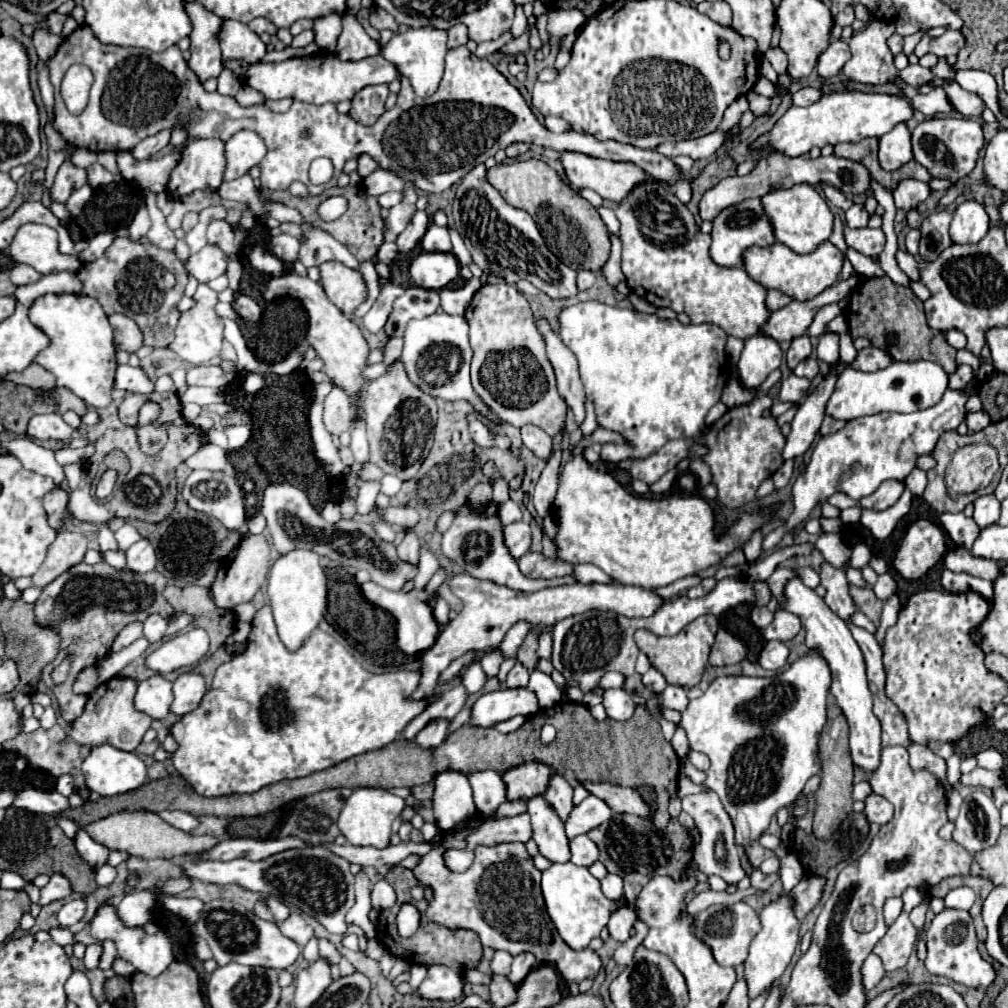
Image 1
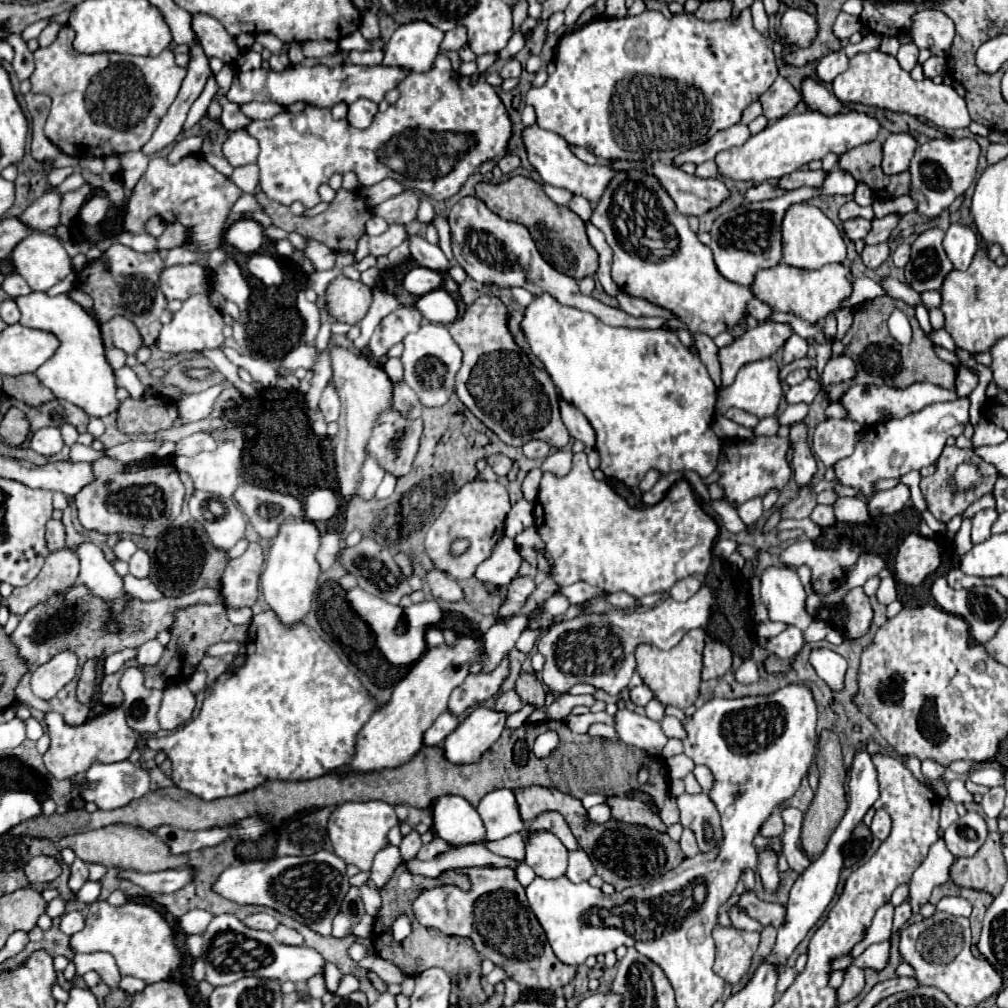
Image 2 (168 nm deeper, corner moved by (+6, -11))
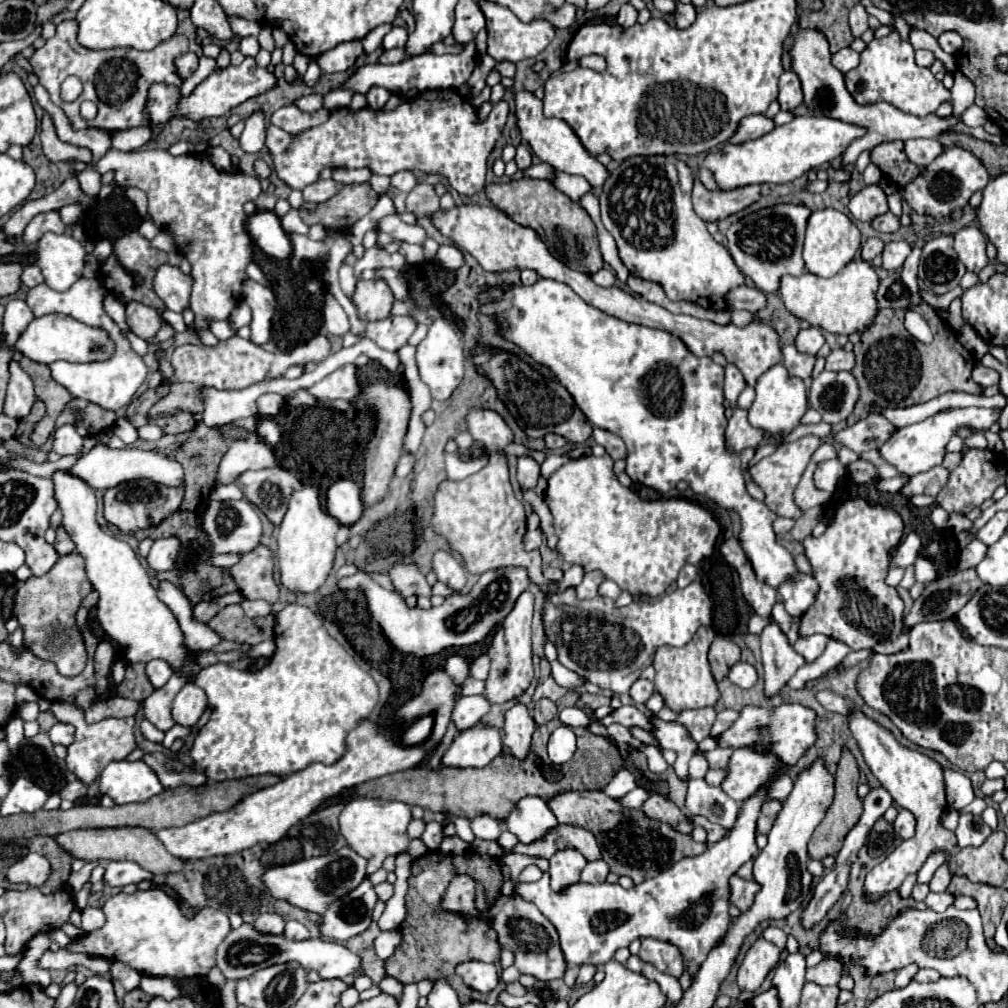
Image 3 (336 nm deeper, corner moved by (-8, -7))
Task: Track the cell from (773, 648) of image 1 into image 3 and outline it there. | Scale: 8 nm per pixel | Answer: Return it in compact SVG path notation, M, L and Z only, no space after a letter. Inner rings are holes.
M739 661L739 663L735 663L735 665L731 667L727 679L729 679L731 683L735 683L737 687L741 687L741 689L751 689L751 687L757 683L757 671L755 671L753 665Z

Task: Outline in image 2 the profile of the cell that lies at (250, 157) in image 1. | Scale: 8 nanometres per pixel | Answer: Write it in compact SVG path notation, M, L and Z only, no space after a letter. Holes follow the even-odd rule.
M243 129L233 131L229 139L223 143L223 157L231 163L231 167L243 167L257 163L259 143Z

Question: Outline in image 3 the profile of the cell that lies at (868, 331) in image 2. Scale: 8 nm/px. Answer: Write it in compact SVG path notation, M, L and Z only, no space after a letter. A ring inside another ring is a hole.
M923 303L919 311L935 335L931 345L923 345L909 335L909 331L903 327L903 309L881 309L875 323L861 335L861 341L855 345L857 363L853 367L853 375L861 387L861 399L855 413L847 419L849 425L865 419L871 405L895 409L931 401L947 391L965 391L975 395L983 391L983 387L971 379L975 355L959 343L957 333L947 329L947 323L927 303Z

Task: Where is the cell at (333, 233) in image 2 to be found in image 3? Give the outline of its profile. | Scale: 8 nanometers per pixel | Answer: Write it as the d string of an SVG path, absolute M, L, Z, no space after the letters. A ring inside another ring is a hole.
M369 183L343 185L343 189L337 195L323 203L317 203L313 211L301 207L301 219L307 225L321 223L323 227L347 231L357 219L371 211L373 201L369 197L369 189L371 189Z

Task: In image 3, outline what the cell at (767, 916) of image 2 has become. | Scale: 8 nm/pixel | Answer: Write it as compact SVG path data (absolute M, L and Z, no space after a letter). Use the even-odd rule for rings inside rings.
M733 875L733 877L729 879L729 891L731 891L729 901L731 901L735 907L739 907L741 911L745 911L745 909L751 907L753 897L755 897L755 893L759 891L759 885L753 883L753 881L745 881L745 879L739 879L737 875Z

